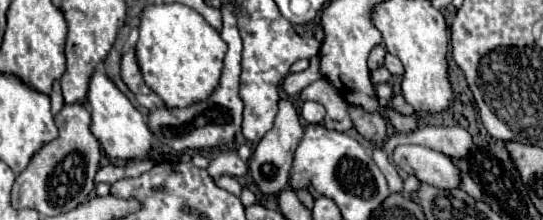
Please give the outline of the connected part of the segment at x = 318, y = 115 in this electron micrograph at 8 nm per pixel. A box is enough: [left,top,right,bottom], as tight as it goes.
[305,101,325,123]

